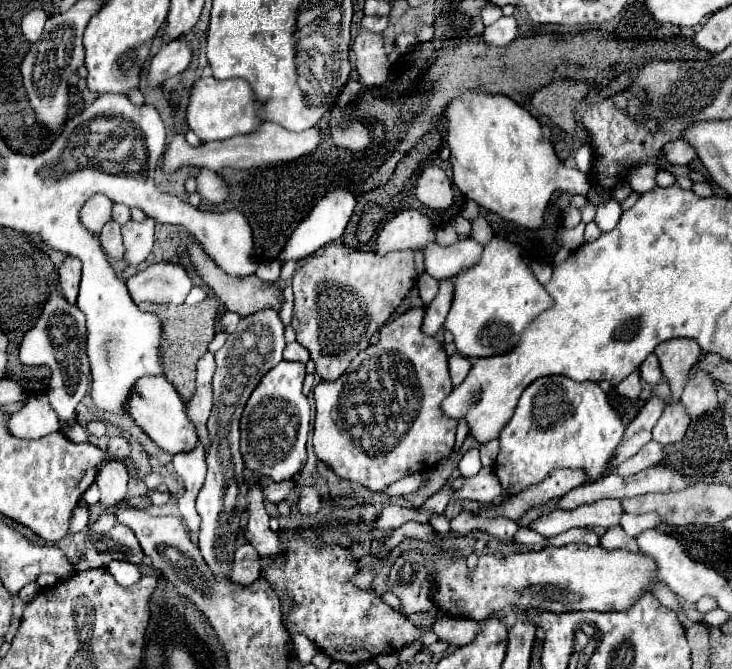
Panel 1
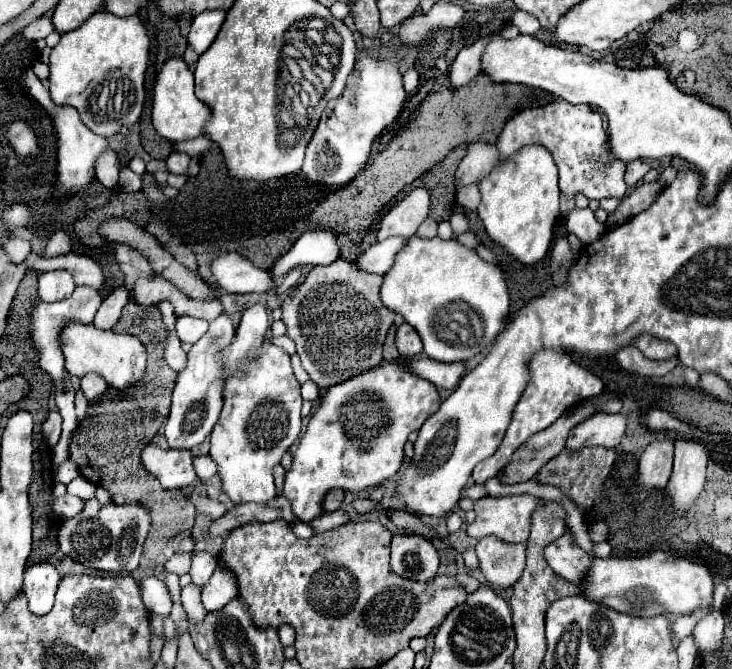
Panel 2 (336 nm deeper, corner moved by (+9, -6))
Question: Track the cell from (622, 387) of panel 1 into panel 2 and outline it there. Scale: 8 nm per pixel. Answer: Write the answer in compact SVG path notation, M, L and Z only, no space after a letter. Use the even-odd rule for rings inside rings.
M597 412L589 420L583 420L573 428L567 438L567 448L577 450L583 446L615 448L625 434L625 416Z

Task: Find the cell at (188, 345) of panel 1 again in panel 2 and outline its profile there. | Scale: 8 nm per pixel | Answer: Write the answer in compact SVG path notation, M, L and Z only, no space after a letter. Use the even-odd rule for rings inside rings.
M129 302L123 308L123 314L119 322L111 328L113 332L123 332L131 336L139 336L147 346L147 372L145 372L145 384L135 392L133 400L135 404L117 404L117 392L107 390L107 394L101 398L101 402L89 404L87 418L77 426L77 432L71 440L71 458L77 462L81 476L91 480L95 486L103 486L109 490L115 504L129 504L137 502L143 508L147 508L151 516L151 530L145 540L145 554L149 552L161 552L169 538L187 532L193 528L195 520L195 508L187 500L187 496L181 490L165 492L153 476L141 468L139 454L145 444L151 442L151 438L157 434L165 418L169 416L169 404L171 404L171 392L177 382L177 372L169 368L169 364L163 358L163 350L167 344L167 328L163 324L161 312L157 308L141 310L135 308L133 302Z

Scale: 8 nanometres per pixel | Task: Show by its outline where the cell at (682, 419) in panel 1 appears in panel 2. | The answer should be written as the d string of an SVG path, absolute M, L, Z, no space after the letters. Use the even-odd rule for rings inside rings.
M653 440L639 460L639 482L645 488L665 488L673 468L673 442Z

